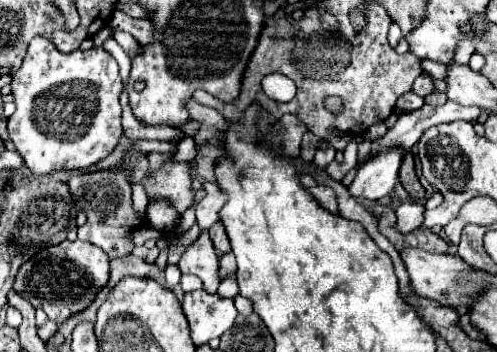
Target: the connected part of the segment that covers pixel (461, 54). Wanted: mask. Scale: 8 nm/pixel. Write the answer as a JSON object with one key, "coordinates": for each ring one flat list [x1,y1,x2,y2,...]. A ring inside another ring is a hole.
{"coordinates":[[462,35,460,43,458,43,456,51,454,51,454,59,462,65,462,63,468,63,468,59,470,59,472,53,474,53,474,41,472,41,472,37,470,35]]}

